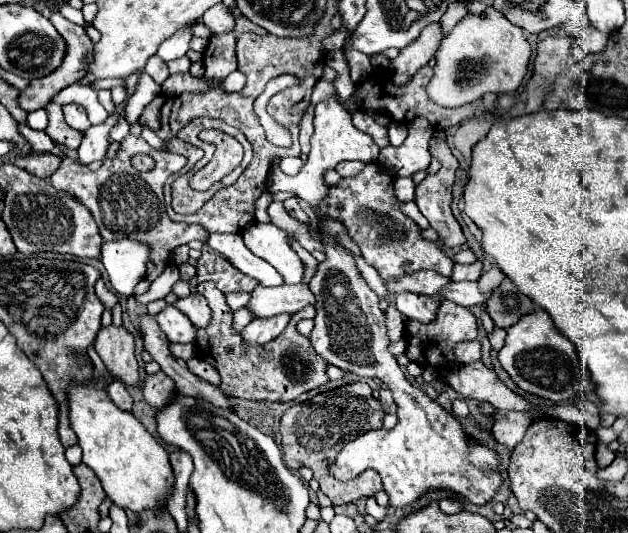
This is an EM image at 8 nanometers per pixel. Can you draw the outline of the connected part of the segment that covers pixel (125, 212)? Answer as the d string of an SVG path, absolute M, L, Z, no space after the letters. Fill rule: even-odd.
M130 134L124 138L124 144L120 144L116 156L112 160L110 158L102 160L102 166L98 170L90 170L84 164L64 158L58 170L50 176L50 182L54 184L54 188L64 190L74 198L78 198L90 210L96 224L100 226L100 236L104 242L118 240L118 238L134 238L134 224L136 224L136 238L146 242L150 248L146 280L152 282L170 264L174 248L188 244L190 240L204 242L208 238L208 232L198 224L172 222L164 208L164 194L162 194L164 182L170 174L178 172L184 164L186 164L184 156L172 152L158 152L144 138ZM140 152L150 154L156 160L154 170L138 172L136 168L132 168L130 158Z

